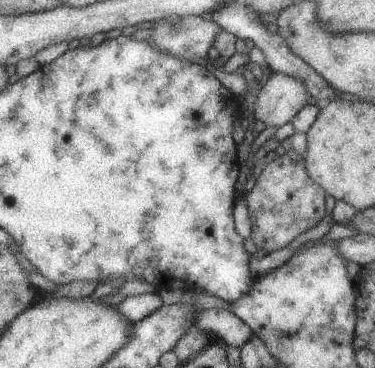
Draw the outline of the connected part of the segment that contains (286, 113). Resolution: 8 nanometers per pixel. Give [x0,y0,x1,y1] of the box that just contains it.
[253,72,311,128]

